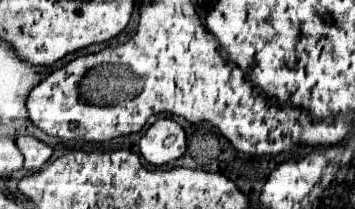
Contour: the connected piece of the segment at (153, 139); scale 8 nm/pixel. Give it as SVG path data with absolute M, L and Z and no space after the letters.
M160 117L140 139L140 151L150 165L166 165L186 151L186 133L170 117Z

